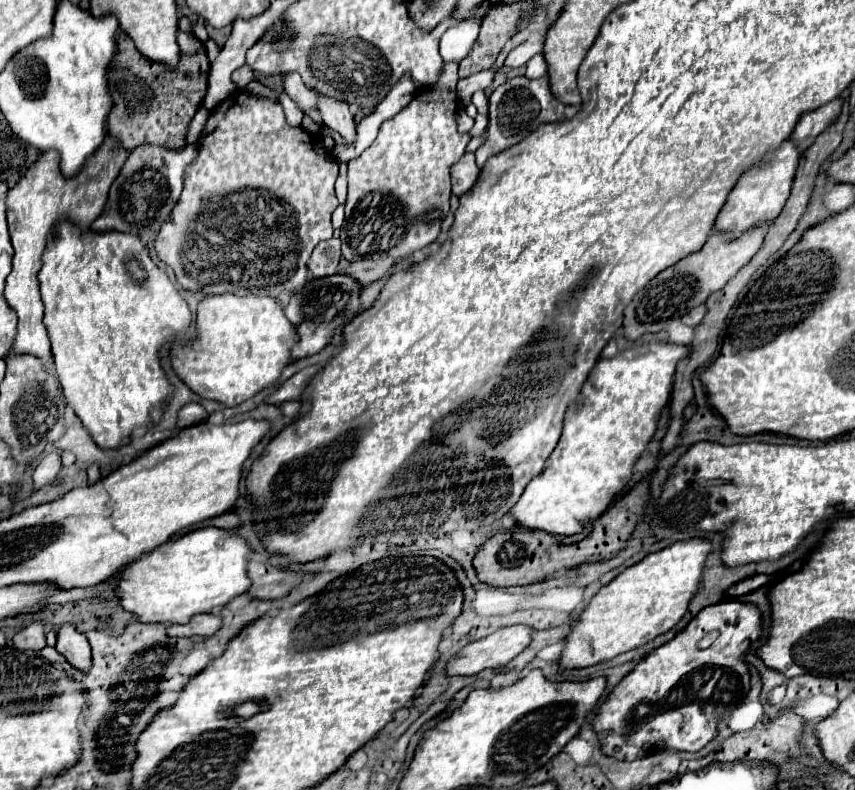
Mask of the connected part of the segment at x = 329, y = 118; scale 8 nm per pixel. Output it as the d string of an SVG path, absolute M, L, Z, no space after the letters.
M323 98L319 102L319 112L323 116L325 126L329 126L331 130L335 130L341 140L345 142L355 142L355 122L353 122L353 114L349 110L349 106L345 102L337 102L331 98Z

